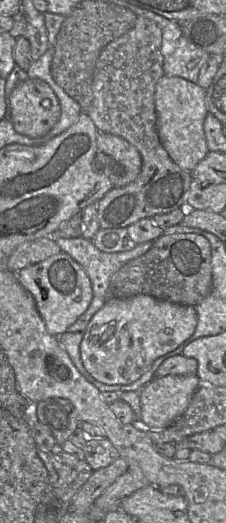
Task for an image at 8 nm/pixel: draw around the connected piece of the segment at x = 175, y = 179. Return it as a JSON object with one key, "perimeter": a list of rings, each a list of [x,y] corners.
{"perimeter":[[[143,16],[124,35],[108,43],[100,52],[93,75],[93,100],[89,117],[101,133],[119,136],[140,153],[142,169],[137,178],[122,187],[113,187],[97,201],[100,229],[125,228],[143,219],[186,206],[193,180],[191,172],[181,169],[161,144],[156,123],[155,90],[164,76],[162,31]]]}

